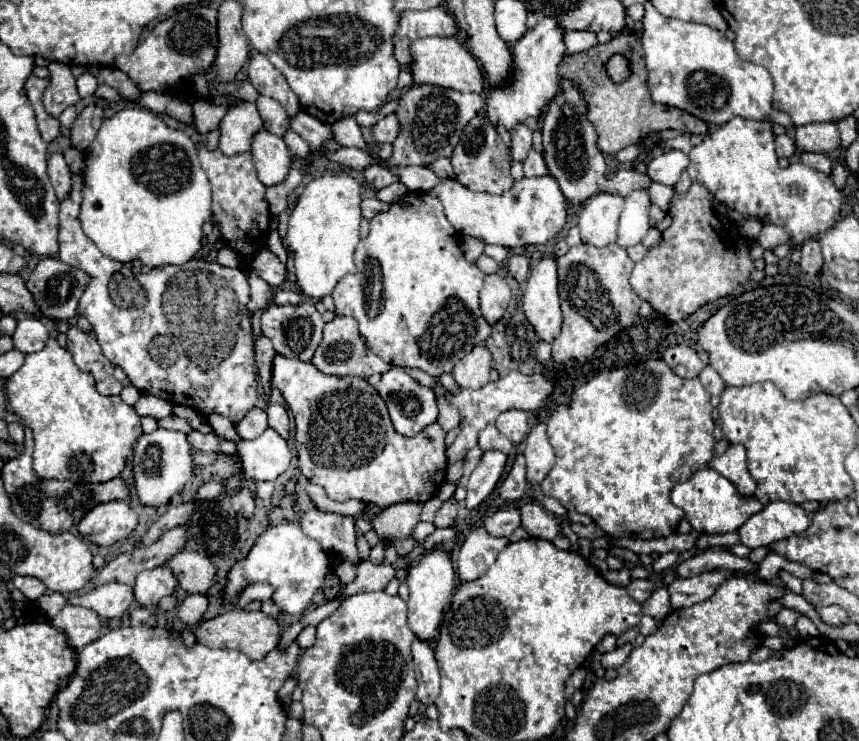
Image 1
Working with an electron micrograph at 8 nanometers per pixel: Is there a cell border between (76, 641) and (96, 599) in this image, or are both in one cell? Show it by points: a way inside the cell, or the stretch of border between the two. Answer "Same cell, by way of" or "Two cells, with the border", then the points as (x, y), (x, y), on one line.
Two cells, with the border (66, 603), (71, 603), (72, 605), (79, 605), (90, 608), (91, 610), (97, 612), (97, 614), (100, 616), (100, 619), (104, 621)

